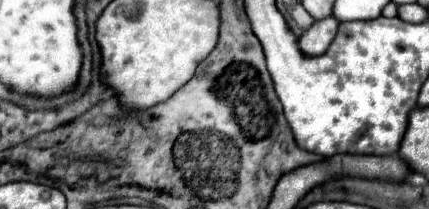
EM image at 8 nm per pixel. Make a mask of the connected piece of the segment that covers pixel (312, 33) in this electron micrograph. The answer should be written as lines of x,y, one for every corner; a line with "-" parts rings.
326,16
324,20
316,20
312,24
312,28
308,28
302,36
300,36
300,48
308,54
308,56
318,56
324,54
326,48
330,46
330,42
336,36
338,30
338,20
334,16

